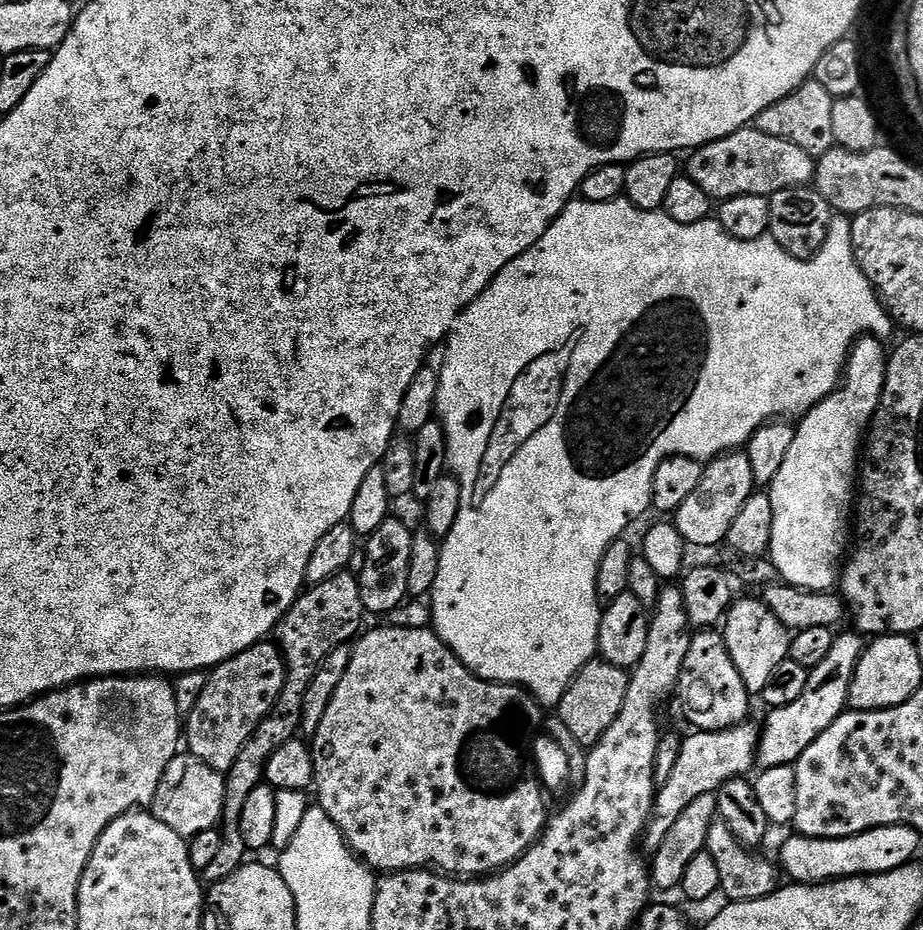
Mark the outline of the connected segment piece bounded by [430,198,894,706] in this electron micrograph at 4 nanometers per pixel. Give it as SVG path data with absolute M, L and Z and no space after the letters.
M574 198L562 210L559 218L549 226L546 234L542 234L542 238L538 238L538 242L534 242L534 246L530 246L530 250L518 254L518 258L514 258L514 262L506 265L492 279L490 286L486 286L486 290L481 296L474 302L470 302L470 306L466 306L466 310L462 310L458 314L454 326L447 334L446 343L443 345L443 348L445 347L444 365L439 365L438 368L440 385L436 395L436 416L440 425L446 430L448 468L451 475L456 476L462 486L462 510L458 510L458 522L454 522L454 530L450 530L448 537L440 544L438 578L434 582L430 593L431 627L436 635L439 636L443 644L451 648L453 654L476 676L481 676L484 680L492 680L496 684L516 684L520 688L527 688L541 705L559 705L560 699L564 696L564 691L570 686L570 682L593 660L598 652L602 601L596 589L596 583L598 582L598 566L602 562L602 554L606 554L610 545L625 535L624 531L644 511L649 511L652 508L652 483L660 463L667 456L693 456L698 461L707 462L717 456L723 456L725 452L743 449L747 445L748 439L754 434L754 430L764 427L773 418L803 417L805 412L808 412L815 404L822 402L830 393L839 388L844 374L844 366L848 362L848 351L851 350L852 345L861 336L870 335L885 338L884 336L891 334L892 328L894 329L892 317L889 316L888 311L881 304L880 297L876 295L876 291L872 289L872 284L856 261L854 246L852 245L851 219L833 219L832 226L828 229L826 242L818 250L818 254L810 260L799 260L790 254L786 254L786 250L782 250L782 246L778 246L778 242L774 242L774 238L769 235L753 240L730 238L730 234L726 234L726 230L722 230L720 221L716 218L709 218L693 224L683 224L682 222L674 222L674 218L670 218L662 210L659 212L638 210L627 198L611 200L610 202L590 202L583 198Z

